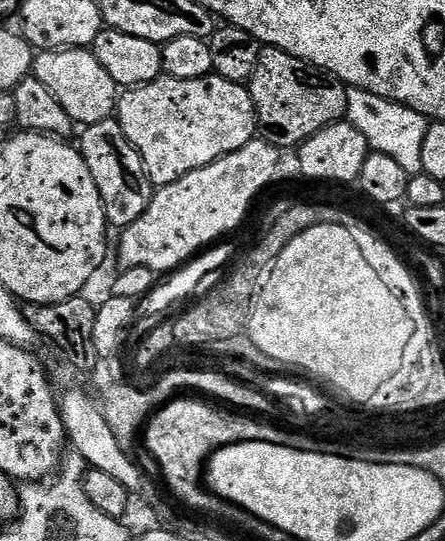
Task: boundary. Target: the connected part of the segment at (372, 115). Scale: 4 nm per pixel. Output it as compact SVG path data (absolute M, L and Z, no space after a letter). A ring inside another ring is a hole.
M352 87L346 93L345 118L356 129L360 129L360 133L364 133L371 152L379 151L392 157L392 161L399 163L404 168L404 173L410 176L423 174L422 154L428 126L426 116L399 103L393 103L391 99L385 99L376 93L368 93L359 87Z

